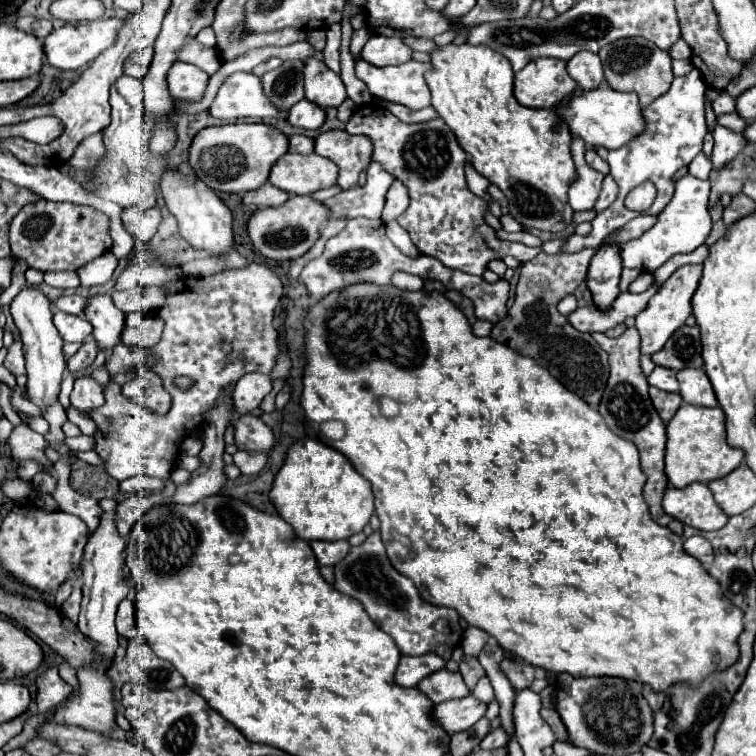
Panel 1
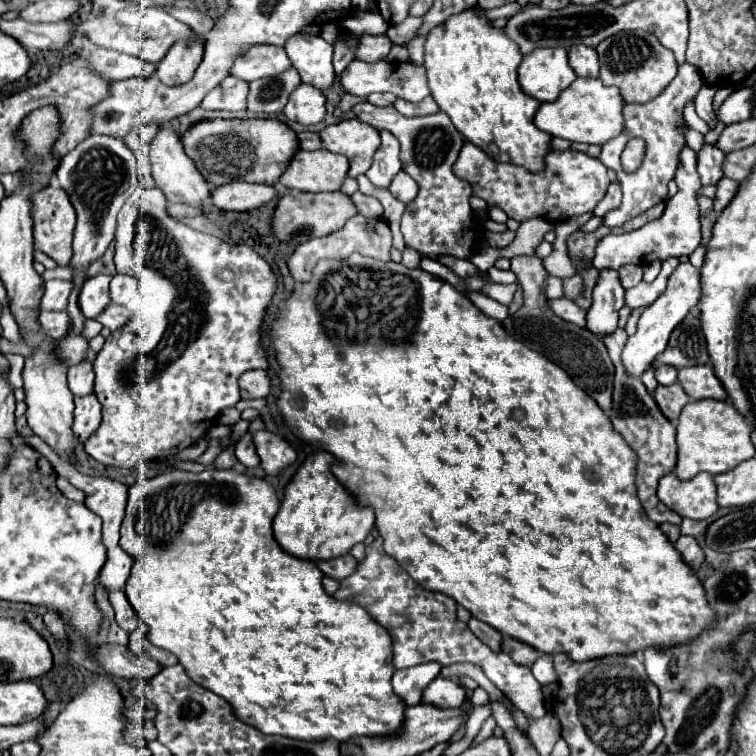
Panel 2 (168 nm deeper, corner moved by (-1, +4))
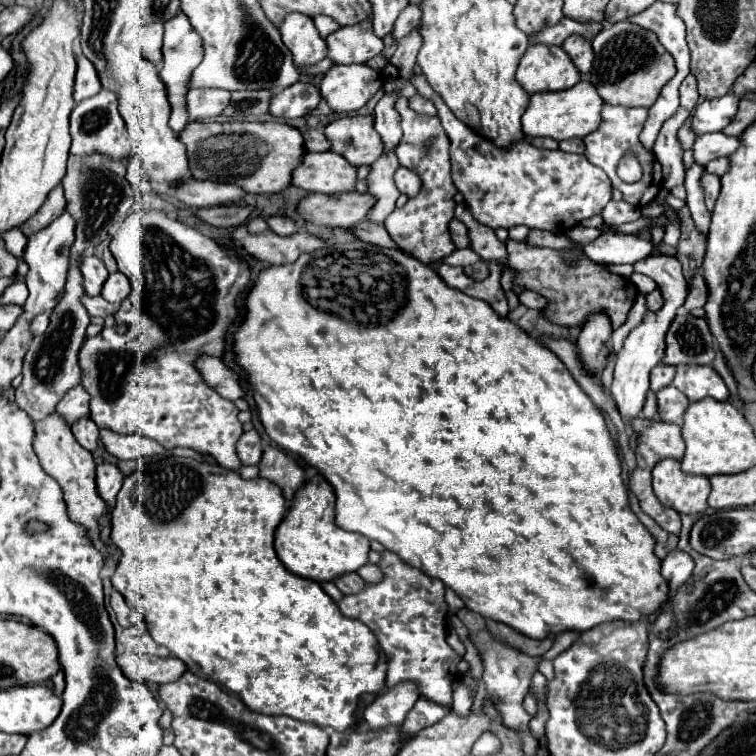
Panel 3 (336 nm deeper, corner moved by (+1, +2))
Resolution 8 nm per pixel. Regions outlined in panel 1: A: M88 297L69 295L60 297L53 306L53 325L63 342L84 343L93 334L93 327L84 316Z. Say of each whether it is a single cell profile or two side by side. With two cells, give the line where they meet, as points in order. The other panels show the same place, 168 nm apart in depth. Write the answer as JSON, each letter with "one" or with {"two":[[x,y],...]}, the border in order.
{"A":{"two":[[53,309],[57,308],[67,313],[84,316]]}}

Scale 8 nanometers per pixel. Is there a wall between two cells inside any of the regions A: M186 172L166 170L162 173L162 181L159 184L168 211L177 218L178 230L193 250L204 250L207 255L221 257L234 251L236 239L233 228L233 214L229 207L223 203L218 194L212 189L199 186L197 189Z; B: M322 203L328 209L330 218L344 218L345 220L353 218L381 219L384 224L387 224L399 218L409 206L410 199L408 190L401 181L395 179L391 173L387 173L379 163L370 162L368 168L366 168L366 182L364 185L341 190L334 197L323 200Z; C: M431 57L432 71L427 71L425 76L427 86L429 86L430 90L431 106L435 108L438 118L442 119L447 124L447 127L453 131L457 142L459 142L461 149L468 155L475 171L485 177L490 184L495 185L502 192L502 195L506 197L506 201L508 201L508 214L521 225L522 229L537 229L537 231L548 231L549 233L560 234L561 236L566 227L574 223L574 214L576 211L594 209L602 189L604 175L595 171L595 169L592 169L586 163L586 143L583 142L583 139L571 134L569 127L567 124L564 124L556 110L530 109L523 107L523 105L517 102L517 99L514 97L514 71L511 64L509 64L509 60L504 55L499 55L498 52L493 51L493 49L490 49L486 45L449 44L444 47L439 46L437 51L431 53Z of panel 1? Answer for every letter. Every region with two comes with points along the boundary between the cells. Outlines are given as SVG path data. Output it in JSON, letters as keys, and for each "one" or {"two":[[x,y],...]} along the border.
{"A":"one","B":{"two":[[395,179],[384,194],[381,218]]},"C":{"two":[[574,136],[570,144],[570,151],[576,177],[567,191],[567,201],[575,211]]}}

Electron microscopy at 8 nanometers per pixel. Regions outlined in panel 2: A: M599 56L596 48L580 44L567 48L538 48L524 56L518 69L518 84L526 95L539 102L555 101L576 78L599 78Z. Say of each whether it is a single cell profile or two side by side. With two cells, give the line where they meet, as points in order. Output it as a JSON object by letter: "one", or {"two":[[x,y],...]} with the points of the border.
{"A":{"two":[[568,49],[566,51],[567,64],[577,77]]}}

